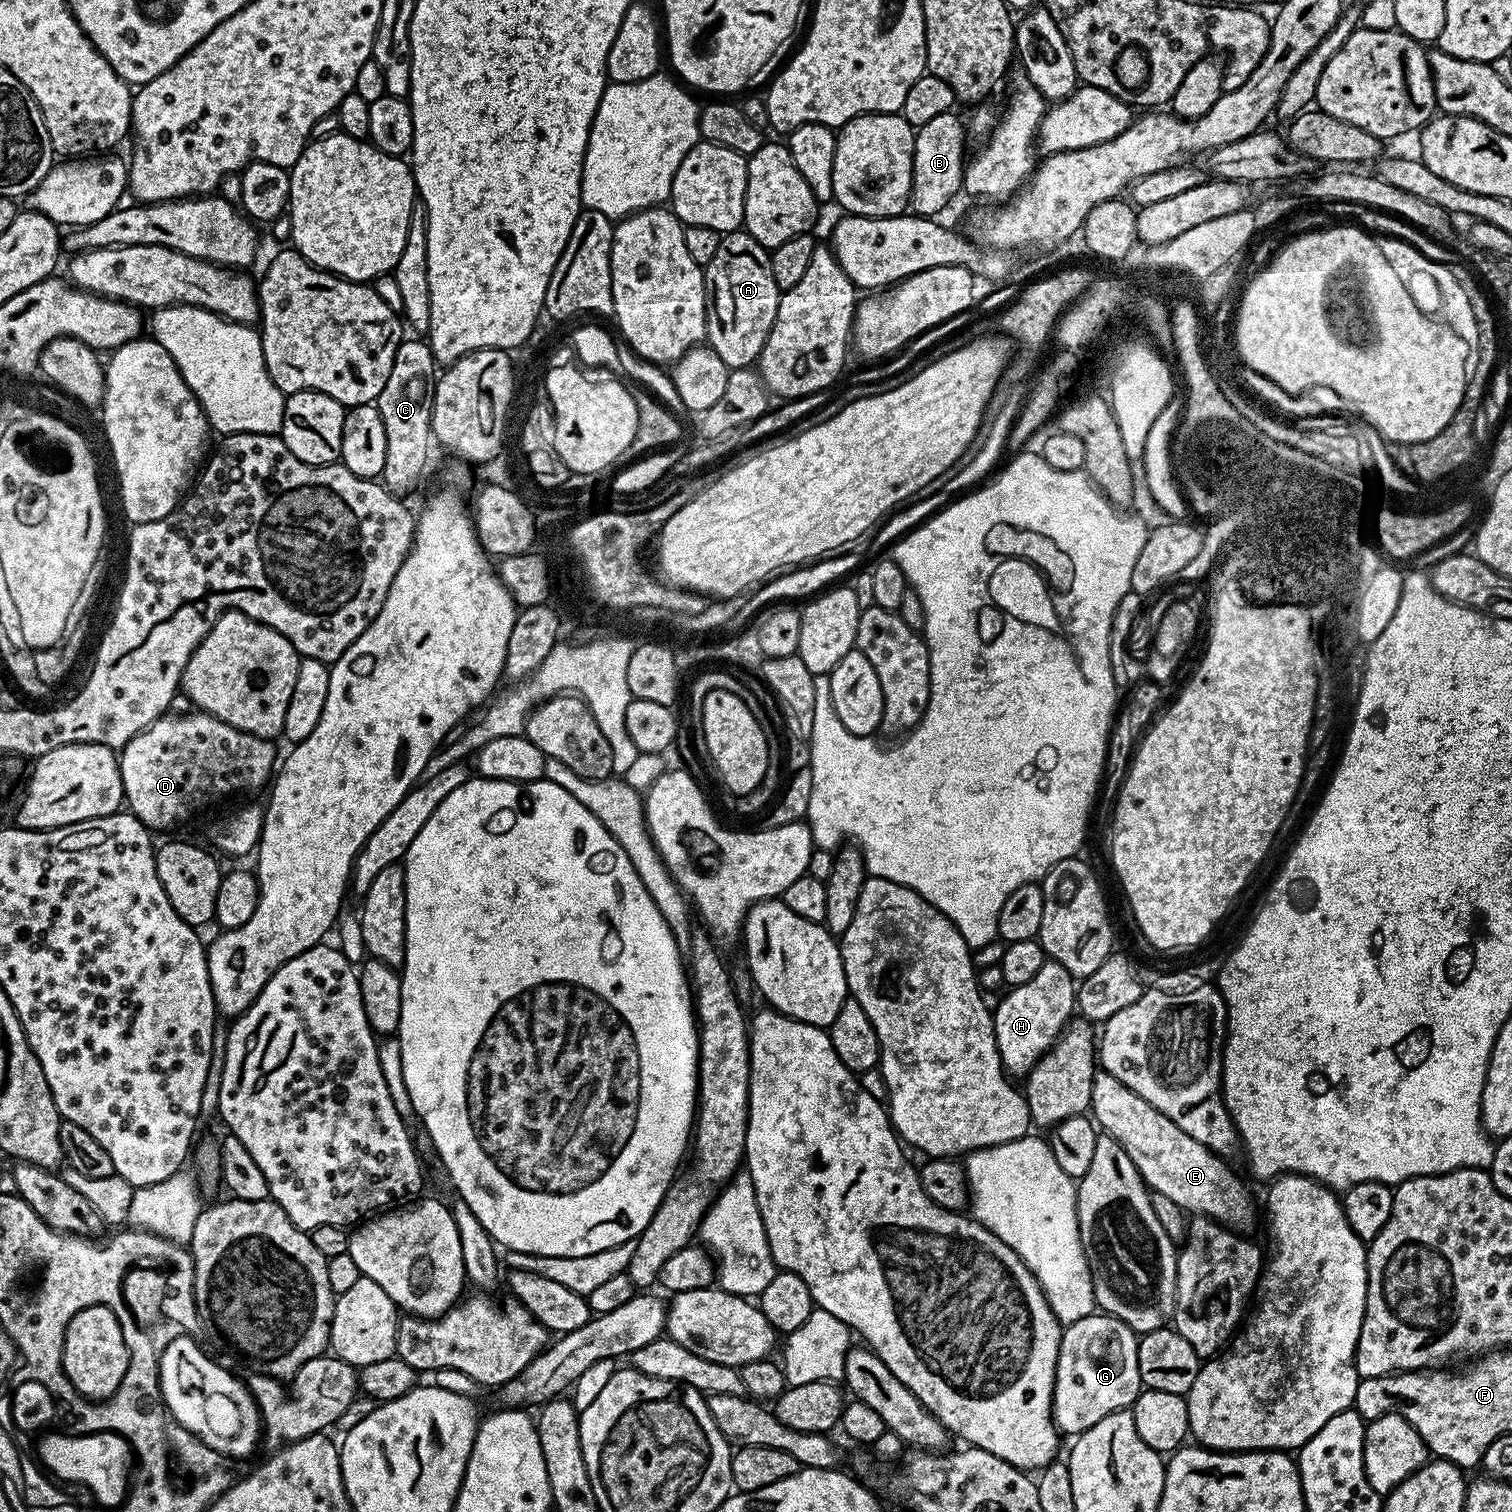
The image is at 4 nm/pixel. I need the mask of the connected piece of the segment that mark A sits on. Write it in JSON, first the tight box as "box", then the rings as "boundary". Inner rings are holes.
{"box":[704,230,780,368],"boundary":[[[737,230],[721,235],[718,251],[704,268],[704,289],[708,295],[708,335],[707,343],[716,351],[718,358],[726,366],[746,368],[755,365],[760,359],[766,338],[774,326],[778,314],[780,287],[774,282],[774,270],[770,270],[769,249],[762,247],[746,230]]]}

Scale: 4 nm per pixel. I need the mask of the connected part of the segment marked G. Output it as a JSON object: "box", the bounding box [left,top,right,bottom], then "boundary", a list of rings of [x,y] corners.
{"box":[1052,1314,1141,1438],"boundary":[[[1093,1314],[1063,1329],[1052,1391],[1052,1421],[1065,1437],[1075,1438],[1090,1430],[1106,1414],[1131,1409],[1141,1391],[1138,1336],[1126,1322]]]}

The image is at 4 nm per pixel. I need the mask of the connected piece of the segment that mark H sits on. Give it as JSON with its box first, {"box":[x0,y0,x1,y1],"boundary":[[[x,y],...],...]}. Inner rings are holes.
{"box":[992,959,1077,1077],"boundary":[[[1045,959],[1038,974],[1034,974],[1030,982],[1022,982],[1022,986],[1007,989],[1008,993],[1001,998],[1000,1005],[995,1005],[992,1021],[1000,1060],[1009,1077],[1027,1077],[1028,1071],[1040,1061],[1040,1057],[1051,1050],[1060,1033],[1073,1019],[1077,987],[1077,981],[1068,973],[1066,966]]]}

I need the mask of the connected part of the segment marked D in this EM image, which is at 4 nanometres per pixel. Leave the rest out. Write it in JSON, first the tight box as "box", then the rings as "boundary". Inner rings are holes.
{"box":[118,710,278,833],"boundary":[[[191,710],[184,716],[165,714],[161,716],[160,719],[153,722],[146,730],[142,730],[134,738],[130,738],[130,742],[126,742],[124,748],[119,749],[118,759],[120,762],[120,773],[122,774],[122,786],[124,787],[124,798],[127,811],[137,816],[149,830],[155,830],[157,833],[159,833],[158,831],[168,832],[171,828],[176,828],[179,824],[186,823],[195,812],[200,812],[203,808],[210,807],[212,800],[218,799],[219,796],[236,796],[239,792],[256,792],[264,783],[265,787],[265,785],[273,779],[274,769],[278,764],[278,756],[276,760],[276,748],[274,745],[275,743],[273,743],[272,740],[263,740],[261,736],[246,734],[242,730],[238,730],[234,726],[230,726],[218,718],[214,718],[209,712]]]}

